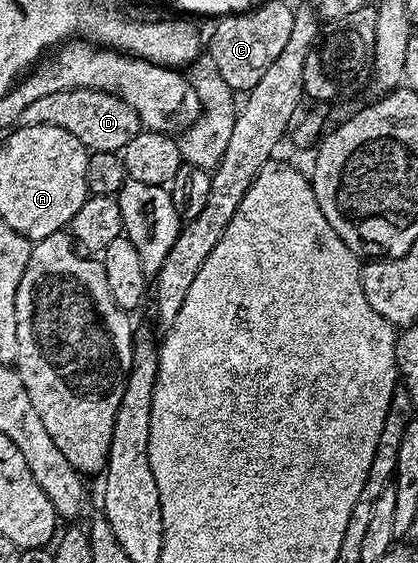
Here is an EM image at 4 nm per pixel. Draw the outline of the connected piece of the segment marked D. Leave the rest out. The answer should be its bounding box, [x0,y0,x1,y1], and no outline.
[18,88,141,153]

